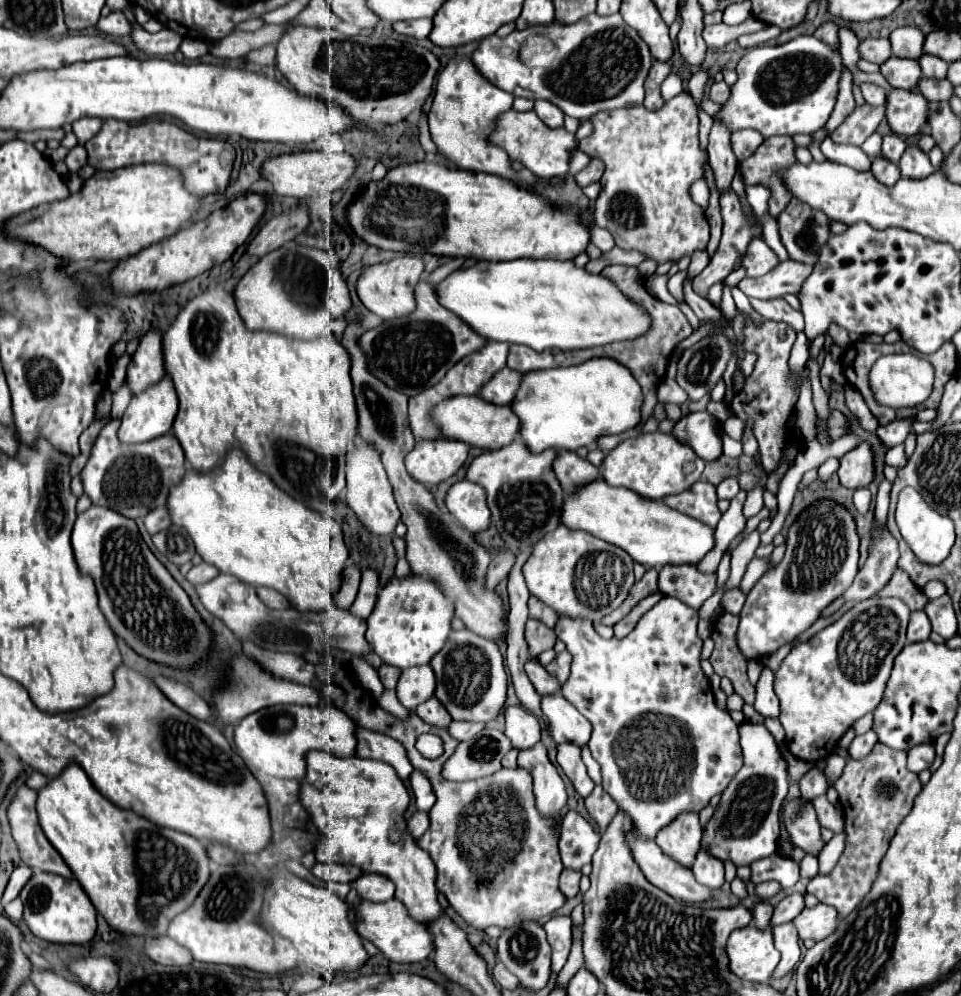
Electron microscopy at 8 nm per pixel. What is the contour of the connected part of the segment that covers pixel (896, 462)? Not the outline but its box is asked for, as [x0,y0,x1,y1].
[885,445,907,469]

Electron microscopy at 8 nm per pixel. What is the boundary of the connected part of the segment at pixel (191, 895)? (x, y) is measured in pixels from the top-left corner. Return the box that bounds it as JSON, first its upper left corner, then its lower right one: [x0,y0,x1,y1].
[37,763,211,937]

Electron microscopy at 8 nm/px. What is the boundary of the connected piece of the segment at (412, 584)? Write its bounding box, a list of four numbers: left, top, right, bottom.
[367,575,453,669]

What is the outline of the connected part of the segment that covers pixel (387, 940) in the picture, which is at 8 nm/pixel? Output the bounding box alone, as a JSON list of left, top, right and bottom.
[357,899,435,963]

